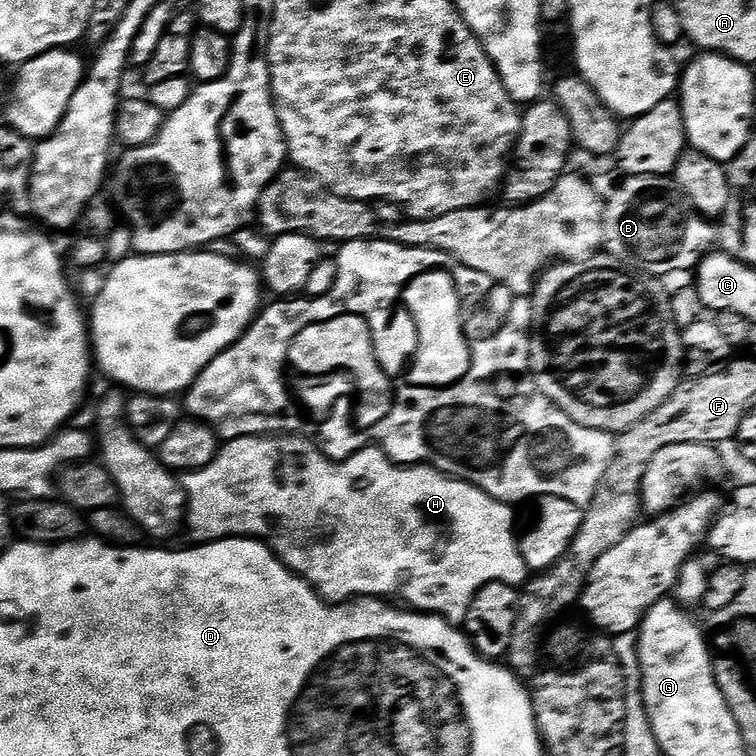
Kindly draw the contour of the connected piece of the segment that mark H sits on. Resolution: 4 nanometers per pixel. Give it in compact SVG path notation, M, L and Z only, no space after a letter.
M300 434L262 435L238 437L227 441L205 468L196 472L185 472L182 483L186 493L186 528L192 531L193 541L211 542L229 538L251 538L259 540L271 548L272 553L297 576L308 581L317 593L328 602L347 602L357 598L392 598L397 596L409 609L433 616L440 616L450 624L463 625L470 602L482 586L490 582L502 582L520 586L529 579L530 570L520 553L518 528L513 505L504 504L481 488L475 488L467 480L457 480L445 476L431 466L405 466L394 464L388 459L387 451L361 447L339 462L319 452L312 444L307 444Z

